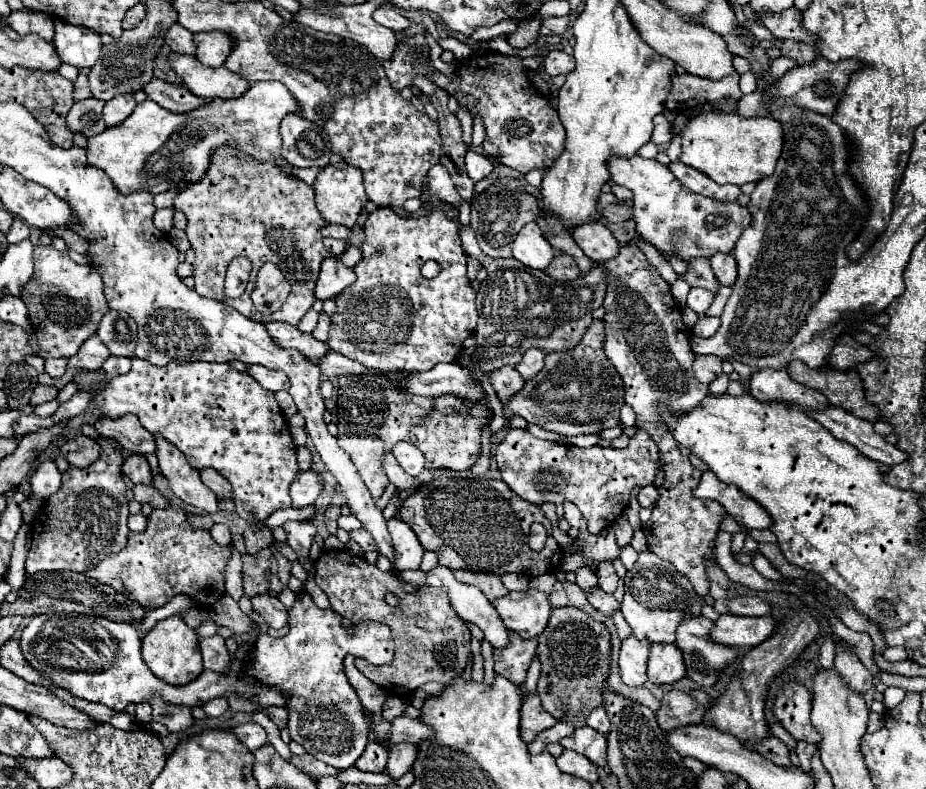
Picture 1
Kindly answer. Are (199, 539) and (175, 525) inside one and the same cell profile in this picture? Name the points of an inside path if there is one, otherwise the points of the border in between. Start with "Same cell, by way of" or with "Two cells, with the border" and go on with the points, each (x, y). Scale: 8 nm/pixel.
Same cell, by way of (186, 537)

